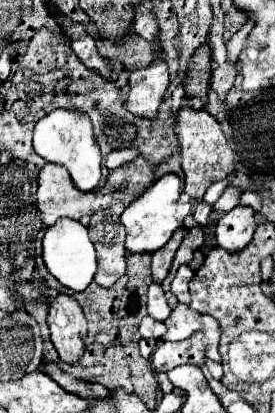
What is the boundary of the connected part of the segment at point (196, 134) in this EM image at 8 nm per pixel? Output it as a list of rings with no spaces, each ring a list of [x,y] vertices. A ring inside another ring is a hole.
[[[190,106],[180,108],[174,114],[172,128],[180,142],[180,156],[182,156],[182,170],[184,170],[184,192],[192,200],[200,200],[212,182],[224,180],[234,172],[234,152],[228,148],[226,138],[220,130],[220,124],[206,110],[194,110]]]

